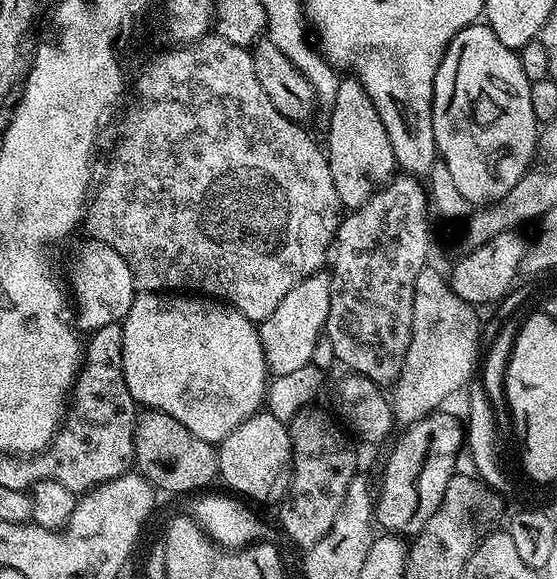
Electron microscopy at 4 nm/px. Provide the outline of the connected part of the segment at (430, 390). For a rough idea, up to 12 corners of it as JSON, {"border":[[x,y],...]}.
{"border":[[433,267],[414,279],[412,338],[390,389],[413,425],[478,369],[477,310]]}

